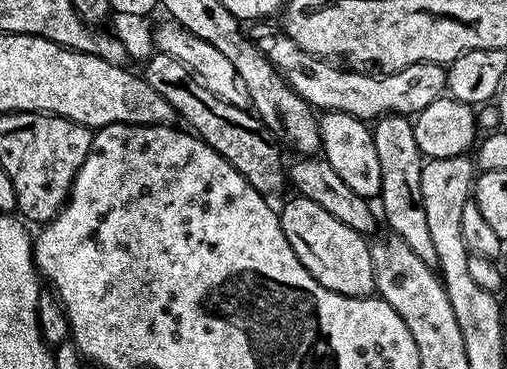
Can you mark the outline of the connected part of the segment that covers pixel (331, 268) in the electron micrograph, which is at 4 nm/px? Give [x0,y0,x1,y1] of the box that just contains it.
[278,196,376,298]

